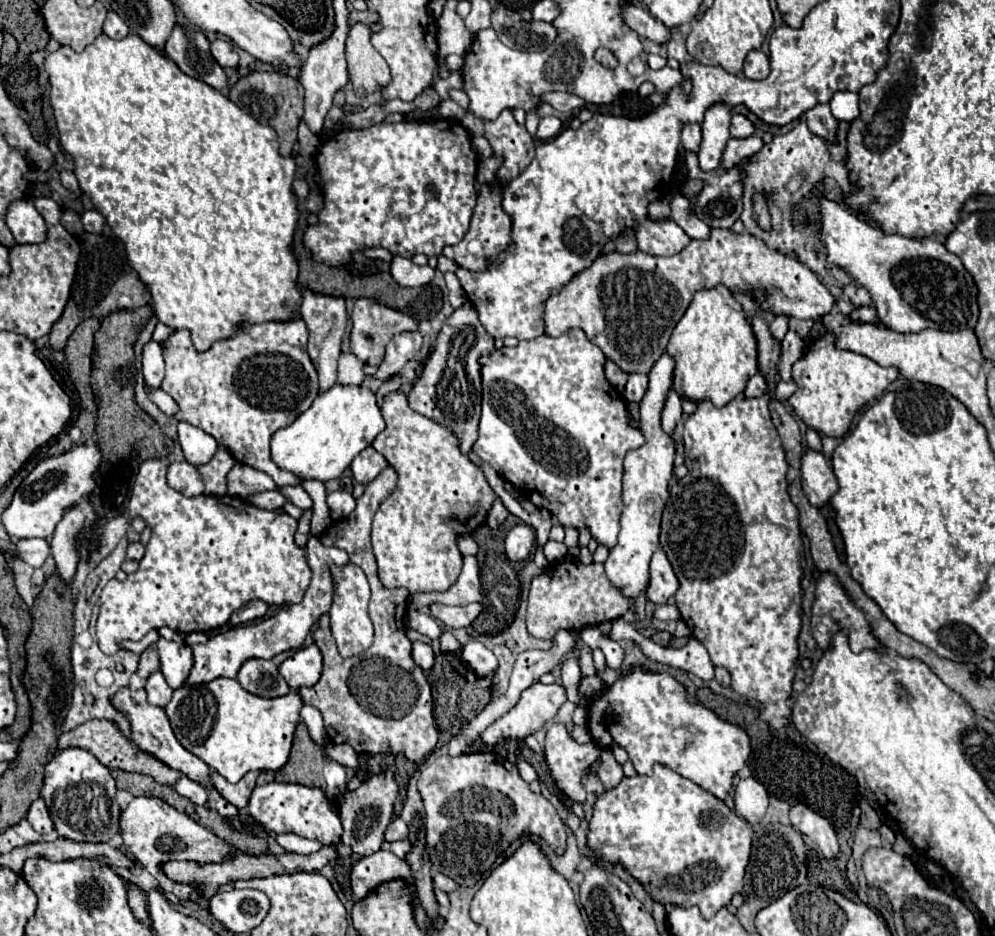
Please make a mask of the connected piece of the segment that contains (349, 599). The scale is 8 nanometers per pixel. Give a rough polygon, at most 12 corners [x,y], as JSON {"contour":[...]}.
{"contour":[[356,564],[332,566],[332,634],[344,658],[374,642],[370,586]]}

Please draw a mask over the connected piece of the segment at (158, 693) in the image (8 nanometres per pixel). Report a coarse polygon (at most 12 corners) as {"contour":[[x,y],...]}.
{"contour":[[154,672],[144,686],[148,702],[166,706],[172,688],[160,672]]}

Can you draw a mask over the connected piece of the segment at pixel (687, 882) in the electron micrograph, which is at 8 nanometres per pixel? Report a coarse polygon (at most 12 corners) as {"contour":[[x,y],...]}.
{"contour":[[654,764],[604,790],[590,856],[710,920],[746,822]]}

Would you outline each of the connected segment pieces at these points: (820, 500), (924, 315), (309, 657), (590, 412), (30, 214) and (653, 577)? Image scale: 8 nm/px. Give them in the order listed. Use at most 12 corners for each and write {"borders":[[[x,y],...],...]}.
{"borders":[[[820,452],[802,456],[802,490],[822,508],[838,480]],[[818,190],[826,260],[896,332],[976,326],[936,238],[882,234]],[[316,644],[296,650],[280,664],[292,690],[314,686],[322,674]],[[580,328],[482,356],[472,448],[616,544],[644,436]],[[14,200],[6,226],[18,244],[46,240],[32,200]],[[662,550],[650,562],[646,598],[664,604],[678,590],[678,580]]]}

